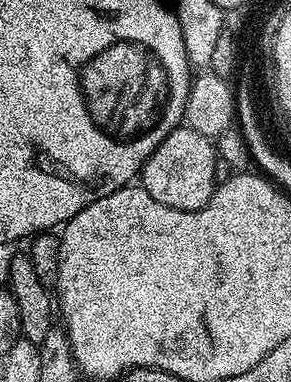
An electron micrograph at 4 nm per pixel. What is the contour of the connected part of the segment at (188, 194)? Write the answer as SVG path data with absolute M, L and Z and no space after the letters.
M181 124L171 130L154 148L154 152L146 161L138 175L139 185L143 186L158 204L166 204L179 210L200 210L212 198L218 185L216 180L217 147L206 136L191 130L188 125Z

